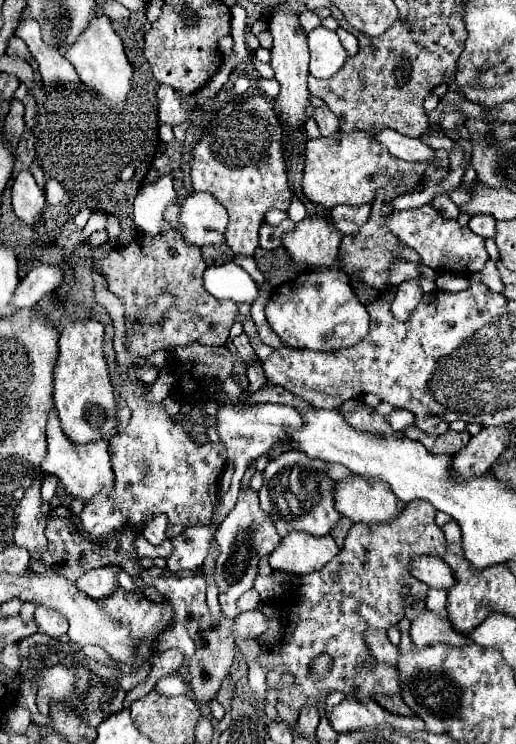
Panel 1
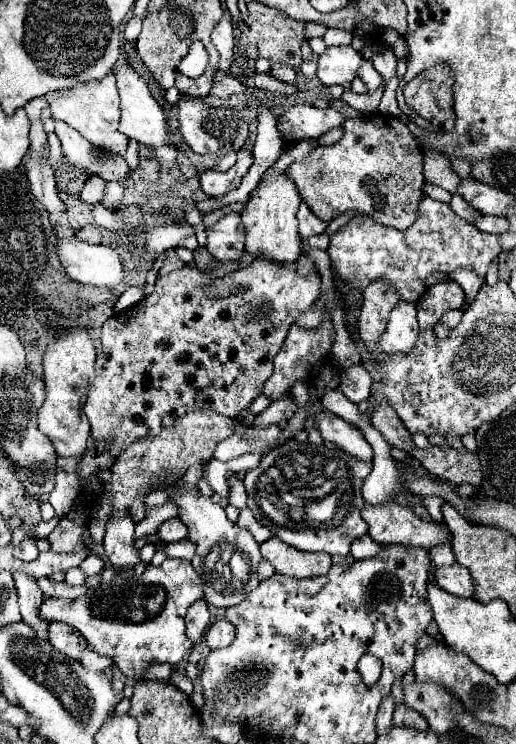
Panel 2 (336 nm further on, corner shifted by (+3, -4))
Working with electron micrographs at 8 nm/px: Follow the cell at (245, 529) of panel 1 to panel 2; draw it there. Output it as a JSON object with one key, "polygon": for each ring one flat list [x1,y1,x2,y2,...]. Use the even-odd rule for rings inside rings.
{"polygon":[[169,558,161,566,149,564,141,576,135,576,121,586,99,584,75,600,45,598,41,604,41,620,63,622,77,628,89,650,113,658,127,678,143,680,151,662,179,666,187,658,189,652,185,646,191,648,191,644,185,638,183,618,187,608,197,600,205,600,201,576,193,570,189,560]]}

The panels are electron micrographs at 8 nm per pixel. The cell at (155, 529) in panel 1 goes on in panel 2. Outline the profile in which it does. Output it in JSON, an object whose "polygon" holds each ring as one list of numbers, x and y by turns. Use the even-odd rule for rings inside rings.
{"polygon":[[171,518,171,520,167,520,167,522,161,524,157,536,165,544,179,542,179,540,185,540,187,538,187,528,185,528,185,524,179,518]]}

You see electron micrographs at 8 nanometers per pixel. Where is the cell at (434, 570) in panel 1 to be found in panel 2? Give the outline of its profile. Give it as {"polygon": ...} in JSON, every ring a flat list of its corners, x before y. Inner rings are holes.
{"polygon":[[451,564,451,566,435,566,433,570,433,582,455,596,465,596,469,598,473,594,473,582,471,582,471,574,467,568,459,566,459,564]]}

